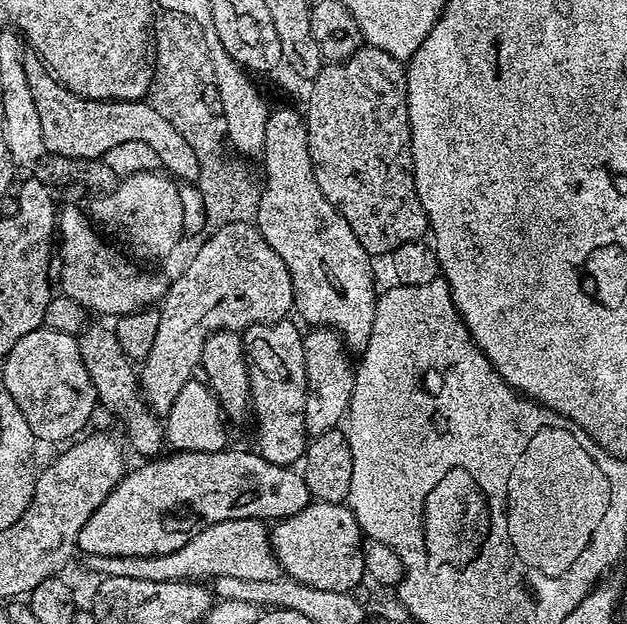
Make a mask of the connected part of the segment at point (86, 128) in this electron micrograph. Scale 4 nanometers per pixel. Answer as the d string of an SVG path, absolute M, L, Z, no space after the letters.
M30 56L26 60L25 67L29 74L29 80L32 82L34 103L38 105L40 130L42 131L46 154L65 158L75 157L79 160L95 160L104 158L105 153L121 144L138 141L146 144L154 152L160 166L163 165L161 167L176 180L183 179L185 183L193 183L198 180L200 175L199 159L195 155L191 143L187 143L187 139L175 129L174 124L167 119L163 119L163 115L158 114L155 104L147 103L148 100L145 99L139 101L89 101L85 97L75 95L75 91L64 89L59 82L47 79L45 63L40 57Z

